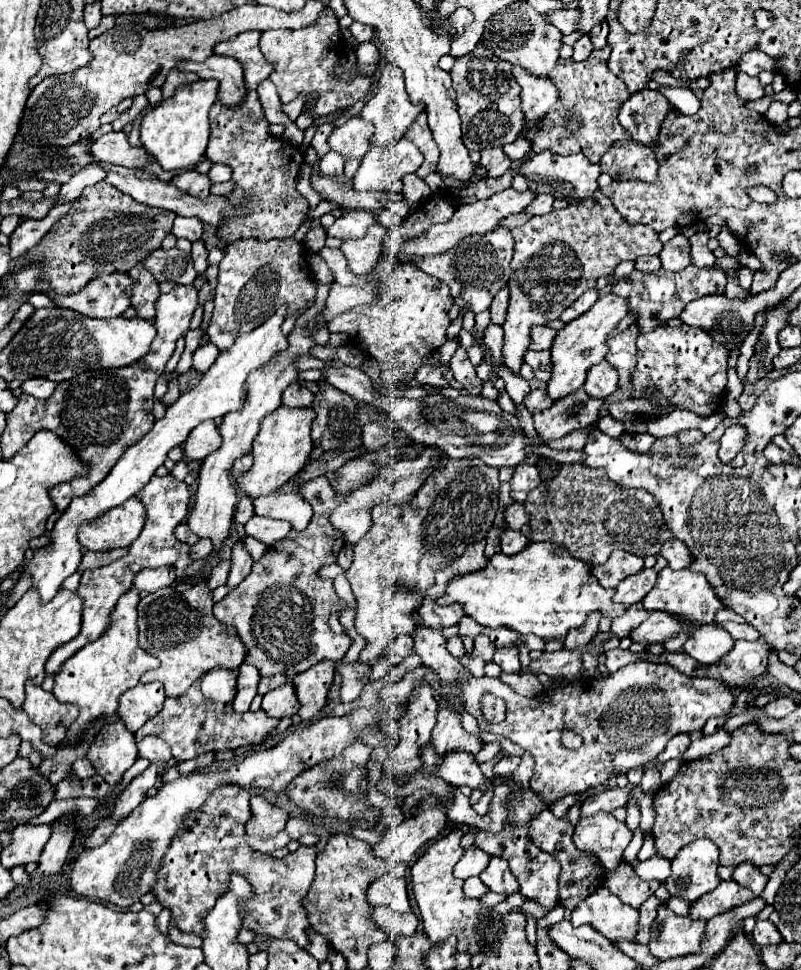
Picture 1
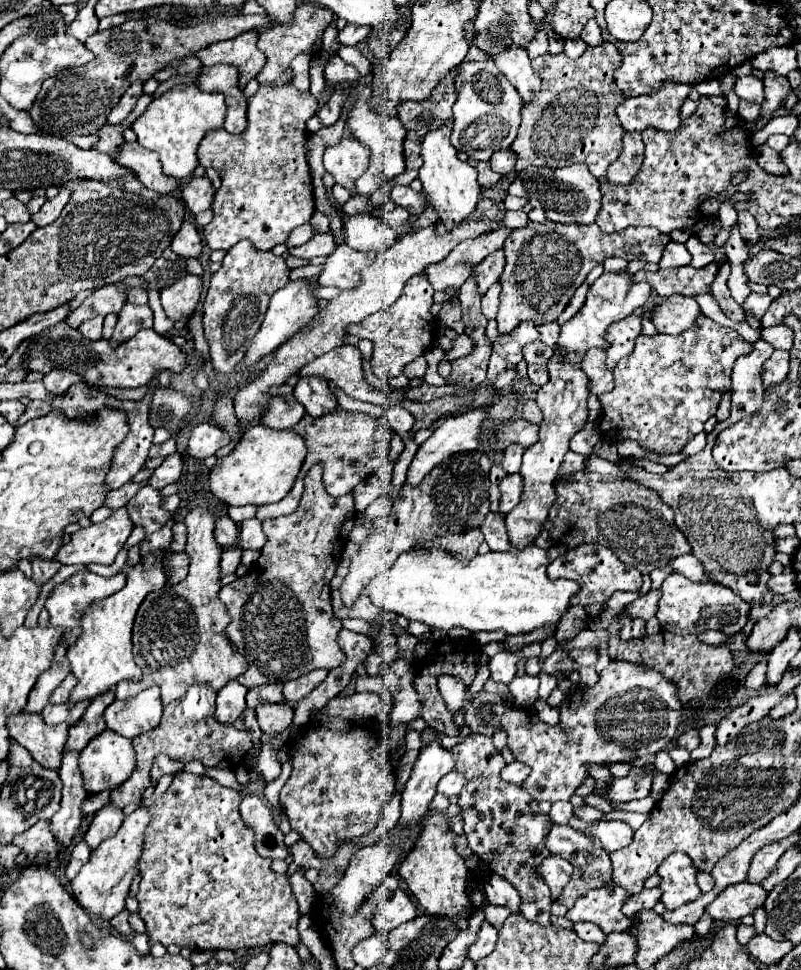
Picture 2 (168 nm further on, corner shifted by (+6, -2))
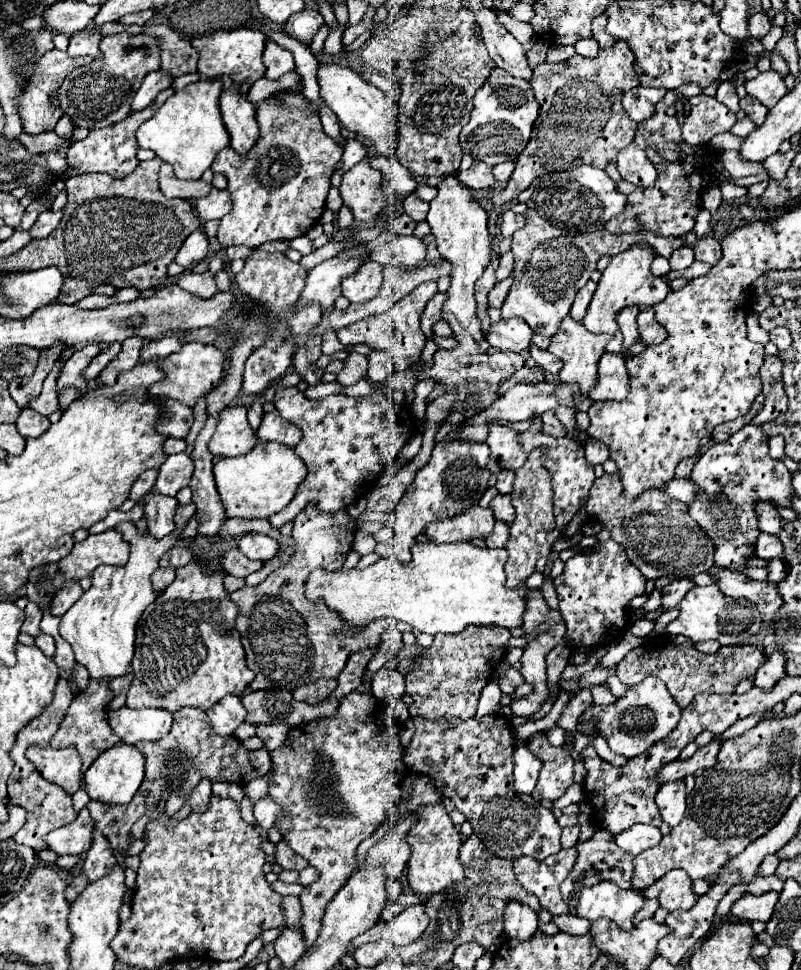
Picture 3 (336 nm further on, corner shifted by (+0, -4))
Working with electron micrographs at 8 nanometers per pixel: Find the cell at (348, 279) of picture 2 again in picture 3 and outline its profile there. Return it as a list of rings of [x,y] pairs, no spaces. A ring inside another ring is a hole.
[[[366,258],[356,274],[342,280],[342,296],[350,302],[368,302],[372,300],[382,286],[384,266]]]

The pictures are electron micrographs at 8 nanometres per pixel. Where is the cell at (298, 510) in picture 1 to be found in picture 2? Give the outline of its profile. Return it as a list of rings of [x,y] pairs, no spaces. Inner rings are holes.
[[[336,408],[330,414],[324,414],[322,418],[314,418],[310,414],[304,414],[304,418],[292,428],[292,432],[296,432],[298,436],[304,438],[308,454],[306,460],[302,464],[302,470],[298,474],[298,480],[294,484],[294,488],[276,504],[266,504],[266,506],[258,506],[258,520],[268,520],[268,518],[278,518],[278,516],[286,516],[292,514],[298,508],[298,502],[302,498],[302,486],[304,486],[304,478],[308,474],[308,470],[314,464],[320,464],[324,468],[322,474],[322,482],[326,486],[326,492],[330,496],[342,496],[352,492],[352,488],[362,482],[364,478],[368,478],[388,456],[390,452],[390,442],[392,442],[392,426],[388,422],[386,416],[382,418],[374,418],[370,414],[362,414],[362,412],[346,412],[342,408]]]

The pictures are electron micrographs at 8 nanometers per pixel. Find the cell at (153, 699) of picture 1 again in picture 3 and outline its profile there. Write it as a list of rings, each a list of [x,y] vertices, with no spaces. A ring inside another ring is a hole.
[[[128,708],[108,712],[108,724],[126,744],[140,740],[158,740],[170,732],[172,714],[162,708]]]

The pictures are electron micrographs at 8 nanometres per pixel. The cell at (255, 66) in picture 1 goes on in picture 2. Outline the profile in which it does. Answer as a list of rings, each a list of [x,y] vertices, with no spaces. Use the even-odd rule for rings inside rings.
[[[248,30],[238,38],[230,38],[224,42],[216,42],[204,50],[198,50],[198,58],[202,66],[214,64],[232,64],[240,72],[240,88],[246,86],[248,80],[256,78],[262,66],[266,64],[264,52],[258,50],[258,30]]]

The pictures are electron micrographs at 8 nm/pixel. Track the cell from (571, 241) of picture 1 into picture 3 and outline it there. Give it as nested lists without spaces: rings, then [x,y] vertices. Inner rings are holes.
[[[526,210],[524,228],[514,232],[512,236],[512,254],[516,258],[512,272],[514,284],[502,306],[502,318],[504,320],[510,320],[514,316],[524,318],[536,334],[554,336],[560,322],[568,316],[576,292],[590,280],[590,274],[596,270],[596,262],[604,254],[616,256],[640,242],[650,244],[654,254],[664,258],[670,258],[672,244],[674,250],[684,244],[682,238],[662,238],[662,236],[652,236],[650,232],[618,234],[618,236],[606,232],[604,228],[596,232],[568,232],[540,218],[536,210]]]

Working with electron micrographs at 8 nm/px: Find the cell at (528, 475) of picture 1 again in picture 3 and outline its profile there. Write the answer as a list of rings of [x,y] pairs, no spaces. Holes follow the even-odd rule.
[[[498,494],[492,502],[490,502],[490,508],[494,512],[494,518],[498,520],[504,520],[504,522],[512,522],[514,520],[514,506],[512,506],[512,498],[510,494]]]

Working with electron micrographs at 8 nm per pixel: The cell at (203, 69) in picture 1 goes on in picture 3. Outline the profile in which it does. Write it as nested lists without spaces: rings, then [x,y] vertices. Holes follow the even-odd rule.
[[[234,84],[226,88],[220,96],[220,110],[224,116],[224,124],[230,132],[230,146],[244,154],[258,140],[258,124],[256,124],[256,108],[246,96],[240,94],[240,86]]]

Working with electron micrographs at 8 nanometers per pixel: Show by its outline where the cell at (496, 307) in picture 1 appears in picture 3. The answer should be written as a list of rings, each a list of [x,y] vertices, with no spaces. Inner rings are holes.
[[[506,278],[506,280],[498,282],[498,284],[488,292],[488,306],[490,306],[490,308],[502,308],[510,286],[512,286],[512,278]]]

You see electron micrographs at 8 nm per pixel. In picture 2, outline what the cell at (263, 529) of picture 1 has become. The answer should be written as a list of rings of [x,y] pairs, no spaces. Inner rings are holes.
[[[258,518],[244,520],[240,524],[238,546],[242,550],[262,550],[264,544],[266,544],[266,534],[262,532],[262,522]]]

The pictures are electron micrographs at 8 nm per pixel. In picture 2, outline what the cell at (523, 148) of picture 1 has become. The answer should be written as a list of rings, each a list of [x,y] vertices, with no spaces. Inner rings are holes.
[[[500,150],[492,156],[490,160],[492,164],[492,170],[498,172],[498,174],[508,174],[514,170],[514,164],[516,164],[516,154],[512,154],[512,150]]]

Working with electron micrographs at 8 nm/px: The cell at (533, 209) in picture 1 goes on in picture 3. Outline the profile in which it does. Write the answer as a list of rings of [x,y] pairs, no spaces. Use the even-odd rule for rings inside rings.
[[[506,210],[502,214],[502,220],[500,220],[500,232],[502,236],[512,236],[516,230],[520,230],[526,222],[526,216],[524,214],[514,214],[512,210]]]

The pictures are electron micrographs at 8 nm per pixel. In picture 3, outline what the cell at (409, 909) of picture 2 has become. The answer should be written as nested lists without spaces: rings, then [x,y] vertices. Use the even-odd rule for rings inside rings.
[[[424,904],[408,906],[398,916],[394,916],[394,920],[388,922],[382,938],[386,938],[392,944],[398,944],[398,946],[410,944],[412,940],[420,938],[420,934],[424,932],[426,926],[428,926],[428,916],[424,912]]]

